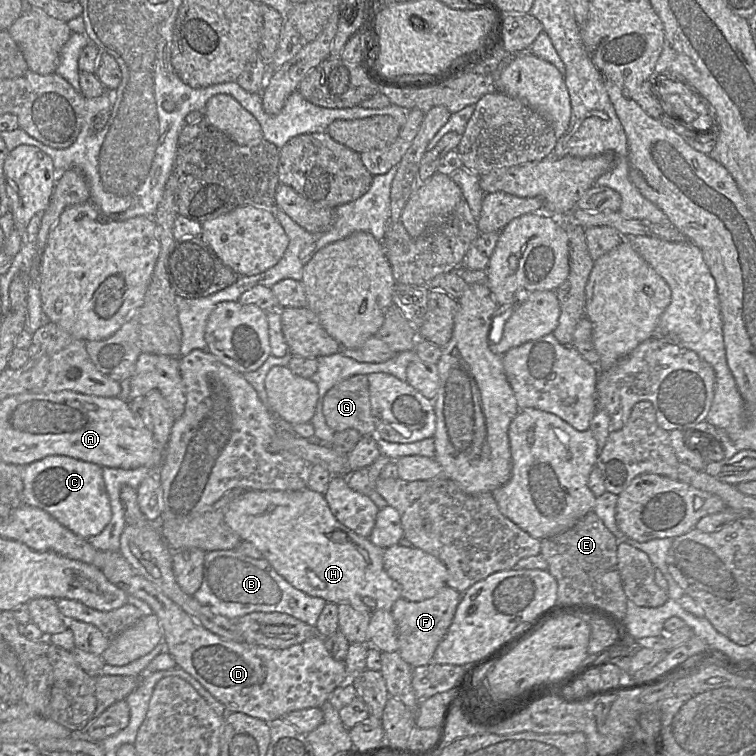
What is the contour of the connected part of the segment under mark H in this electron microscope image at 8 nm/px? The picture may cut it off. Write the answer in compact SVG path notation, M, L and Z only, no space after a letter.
M308 488L299 491L247 491L229 505L224 518L240 539L252 543L280 576L309 596L337 605L347 603L368 614L379 610L391 611L394 603L402 597L400 584L383 567L386 548L374 545L369 538L341 524L332 514L323 494Z

